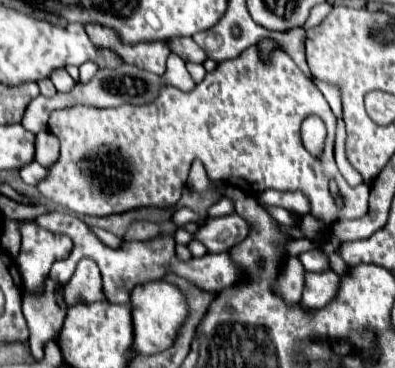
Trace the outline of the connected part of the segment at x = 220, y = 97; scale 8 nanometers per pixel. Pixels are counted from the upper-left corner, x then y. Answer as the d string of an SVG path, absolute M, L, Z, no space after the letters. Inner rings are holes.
M251 46L247 48L247 52L243 52L243 56L239 56L239 60L227 60L227 62L221 62L217 66L215 72L209 72L205 76L205 80L201 84L195 86L195 90L191 92L181 92L173 86L165 86L159 96L149 102L149 104L143 104L143 106L119 106L119 108L69 108L69 110L55 110L51 112L49 116L49 132L55 134L61 142L61 156L59 156L59 162L55 166L49 168L49 176L37 184L39 192L53 204L59 204L75 214L85 214L85 216L111 216L111 214L123 214L123 212L129 212L129 210L139 210L139 208L174 208L181 198L183 186L187 182L189 168L193 160L201 160L205 170L207 170L207 176L211 182L221 182L221 184L231 184L231 186L237 186L237 188L243 188L243 192L247 194L255 194L255 192L265 192L265 190L277 190L277 192L295 192L295 190L301 190L309 196L311 200L311 214L325 220L327 224L339 220L339 218L359 218L359 216L365 216L367 214L367 198L369 198L369 190L365 186L349 186L345 182L345 178L339 174L337 165L334 158L335 137L336 137L336 117L327 100L323 98L323 94L317 90L317 86L293 64L293 60L285 54L285 52L279 52L271 64L263 64L257 56L257 48ZM311 114L317 114L321 118L321 114L324 117L324 123L326 124L327 140L325 140L325 154L321 154L319 158L314 158L311 154L305 150L303 142L301 142L300 128L303 122L303 118L311 116ZM115 166L125 166L123 170L115 170ZM329 180L335 180L337 182L337 188L339 188L339 194L341 194L341 200L343 200L343 206L337 206L335 204L335 198L333 194L329 194Z

